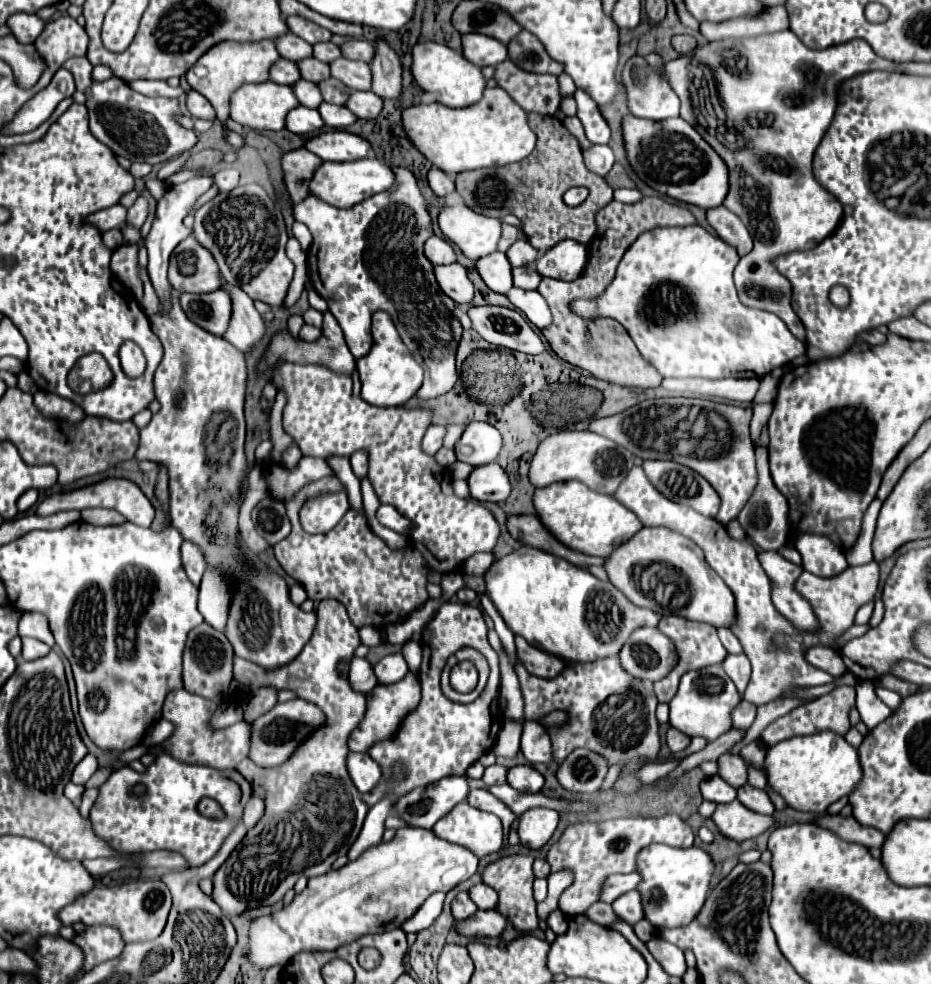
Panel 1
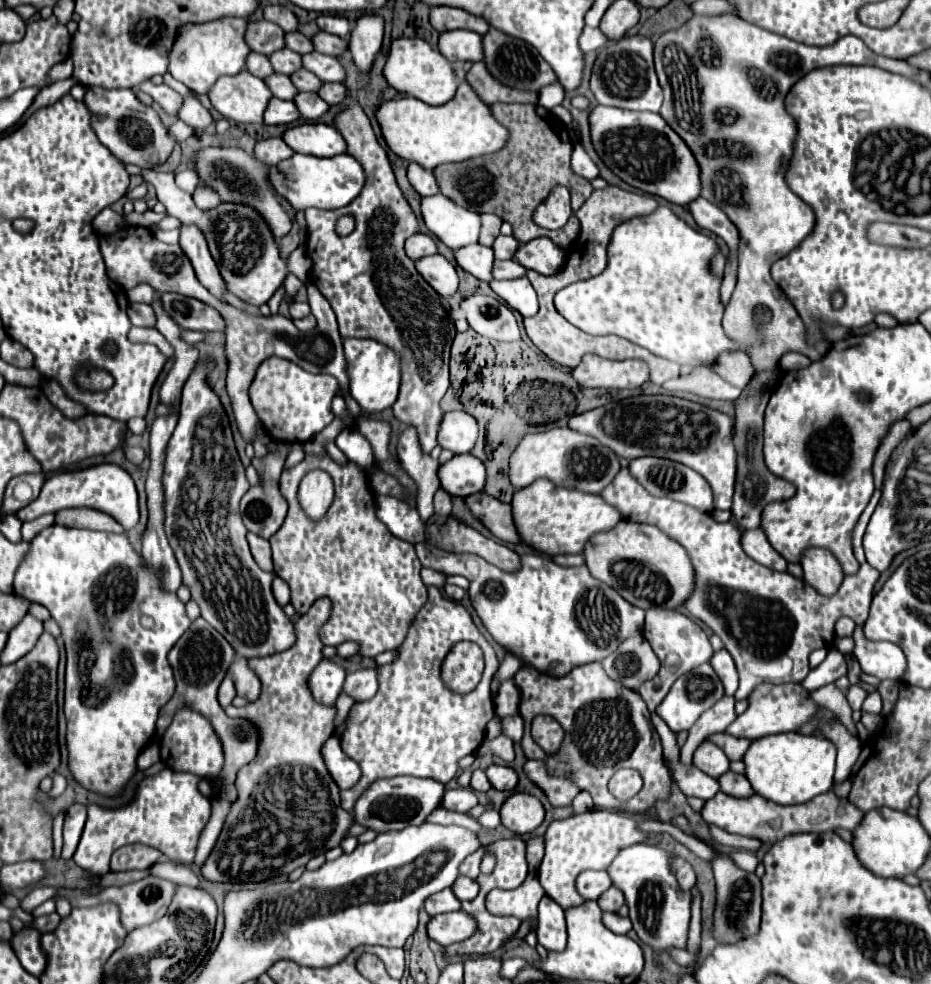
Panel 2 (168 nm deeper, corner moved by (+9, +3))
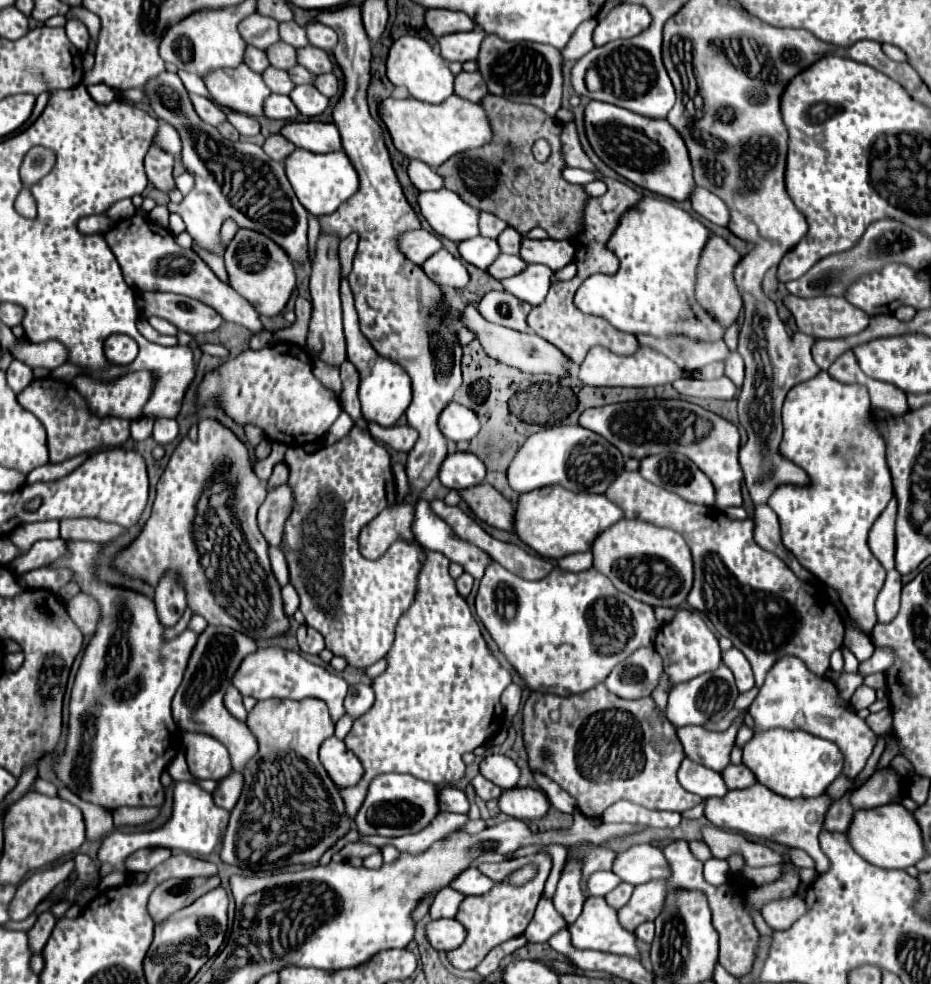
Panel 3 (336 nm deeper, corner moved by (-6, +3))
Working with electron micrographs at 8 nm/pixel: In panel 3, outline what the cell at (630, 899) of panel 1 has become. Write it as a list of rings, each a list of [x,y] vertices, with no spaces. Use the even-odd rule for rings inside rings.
[[[619,883],[611,893],[605,895],[605,901],[613,907],[613,909],[621,909],[629,899],[631,899],[633,887],[629,883]]]

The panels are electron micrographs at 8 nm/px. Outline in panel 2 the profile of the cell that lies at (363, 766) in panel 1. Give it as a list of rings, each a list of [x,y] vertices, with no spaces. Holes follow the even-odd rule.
[[[332,735],[328,743],[324,743],[324,763],[334,775],[340,789],[350,789],[360,779],[360,767],[340,749],[340,741],[336,735]]]

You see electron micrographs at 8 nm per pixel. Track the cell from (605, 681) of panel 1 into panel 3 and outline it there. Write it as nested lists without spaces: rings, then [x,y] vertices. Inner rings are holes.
[[[603,683],[587,693],[569,697],[531,693],[531,699],[527,699],[523,707],[523,741],[529,755],[531,773],[543,773],[553,779],[577,801],[577,809],[589,819],[601,817],[609,805],[621,799],[643,805],[647,809],[677,813],[683,813],[703,801],[699,795],[693,795],[679,785],[677,769],[685,757],[683,745],[677,739],[675,727],[657,709],[651,697],[643,697],[637,701],[619,699],[617,695],[611,695]],[[543,749],[549,751],[547,757],[543,755]]]

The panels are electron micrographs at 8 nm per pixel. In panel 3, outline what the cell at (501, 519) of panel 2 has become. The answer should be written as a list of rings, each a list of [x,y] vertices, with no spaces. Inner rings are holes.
[[[481,483],[469,489],[459,491],[461,499],[469,505],[469,509],[487,525],[503,529],[503,531],[513,531],[513,505],[499,495],[489,483]]]

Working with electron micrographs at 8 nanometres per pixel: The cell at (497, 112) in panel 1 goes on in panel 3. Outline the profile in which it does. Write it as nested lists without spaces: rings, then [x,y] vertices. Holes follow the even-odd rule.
[[[457,95],[447,97],[445,103],[439,105],[427,105],[413,97],[401,101],[389,97],[379,101],[379,117],[389,129],[395,149],[409,159],[427,163],[429,167],[439,167],[439,163],[445,163],[447,157],[491,141],[491,127],[481,105],[467,99],[457,99]]]

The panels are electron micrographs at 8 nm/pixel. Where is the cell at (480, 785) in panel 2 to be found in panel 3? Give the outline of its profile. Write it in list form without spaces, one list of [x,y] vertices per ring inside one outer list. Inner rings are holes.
[[[477,775],[473,781],[471,781],[473,789],[475,789],[475,795],[483,801],[491,801],[491,799],[497,799],[501,795],[501,789],[497,785],[493,785],[491,781],[483,779],[481,775]]]

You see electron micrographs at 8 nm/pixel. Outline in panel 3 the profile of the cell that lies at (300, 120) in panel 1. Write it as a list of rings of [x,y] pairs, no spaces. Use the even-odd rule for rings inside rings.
[[[269,95],[263,103],[263,111],[269,119],[283,119],[283,121],[293,121],[299,115],[289,95]]]

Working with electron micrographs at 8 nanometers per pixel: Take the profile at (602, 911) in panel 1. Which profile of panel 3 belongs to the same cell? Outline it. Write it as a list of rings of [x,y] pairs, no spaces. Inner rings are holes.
[[[649,921],[649,923],[643,923],[637,931],[635,931],[637,939],[645,941],[645,943],[651,943],[653,941],[653,935],[655,935],[655,925]]]

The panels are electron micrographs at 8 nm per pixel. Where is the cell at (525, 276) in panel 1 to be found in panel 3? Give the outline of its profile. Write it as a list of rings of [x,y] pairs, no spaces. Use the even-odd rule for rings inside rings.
[[[499,255],[499,257],[491,263],[491,267],[487,269],[487,273],[489,273],[491,277],[495,277],[495,279],[505,279],[505,277],[511,277],[511,275],[523,271],[525,265],[527,265],[527,263],[521,261],[521,259],[515,257],[515,255]]]

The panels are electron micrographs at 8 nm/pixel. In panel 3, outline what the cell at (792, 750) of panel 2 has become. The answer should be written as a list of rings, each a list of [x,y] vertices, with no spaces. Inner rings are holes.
[[[767,729],[755,731],[743,745],[743,765],[749,767],[755,779],[781,797],[819,797],[841,775],[843,755],[831,741],[823,741],[807,731]]]

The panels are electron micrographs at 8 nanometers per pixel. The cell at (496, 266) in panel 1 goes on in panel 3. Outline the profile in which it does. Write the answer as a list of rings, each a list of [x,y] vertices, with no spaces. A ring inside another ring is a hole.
[[[481,235],[461,241],[457,245],[457,249],[459,249],[459,255],[467,263],[471,263],[479,269],[487,269],[491,265],[491,261],[495,261],[497,255],[501,253],[495,239],[487,239],[487,237],[481,237]]]

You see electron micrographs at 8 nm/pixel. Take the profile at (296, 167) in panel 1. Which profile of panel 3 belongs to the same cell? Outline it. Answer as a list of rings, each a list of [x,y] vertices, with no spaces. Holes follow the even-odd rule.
[[[271,135],[263,143],[263,151],[275,161],[283,161],[293,149],[295,149],[295,145],[291,141],[287,141],[283,135]]]

